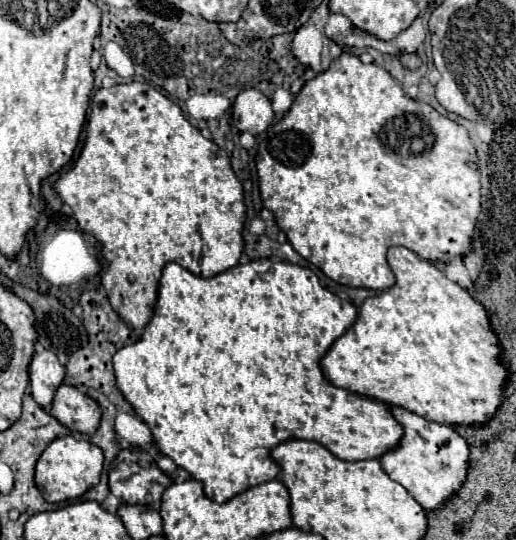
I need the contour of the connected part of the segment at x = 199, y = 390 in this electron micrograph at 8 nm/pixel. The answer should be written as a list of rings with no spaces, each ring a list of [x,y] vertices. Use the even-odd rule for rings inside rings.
[[[255,259],[203,279],[169,263],[159,281],[155,315],[143,335],[113,355],[117,387],[151,429],[157,449],[201,481],[211,501],[225,503],[247,487],[279,475],[269,451],[287,439],[317,441],[343,461],[377,459],[397,445],[403,431],[385,403],[333,387],[321,375],[319,359],[355,319],[357,309],[323,289],[307,267]]]

